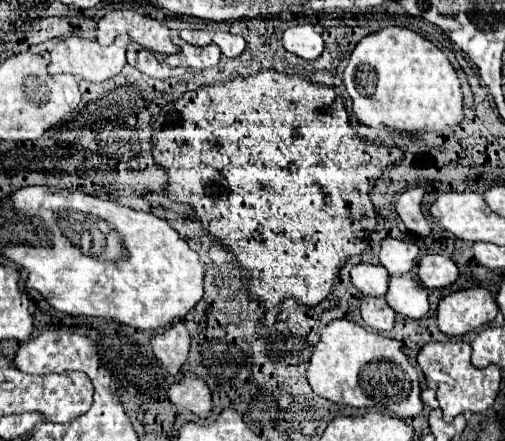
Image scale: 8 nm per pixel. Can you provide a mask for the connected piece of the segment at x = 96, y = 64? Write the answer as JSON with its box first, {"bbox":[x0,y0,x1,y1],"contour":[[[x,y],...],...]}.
{"bbox":[48,34,130,82],"contour":[[[120,34],[110,46],[100,46],[94,40],[84,40],[84,38],[66,38],[60,44],[56,44],[56,48],[50,54],[50,66],[48,72],[50,74],[58,74],[58,72],[68,72],[80,78],[86,78],[90,82],[104,82],[112,76],[116,76],[124,64],[126,64],[126,48],[128,48],[130,38],[126,34]]]}

